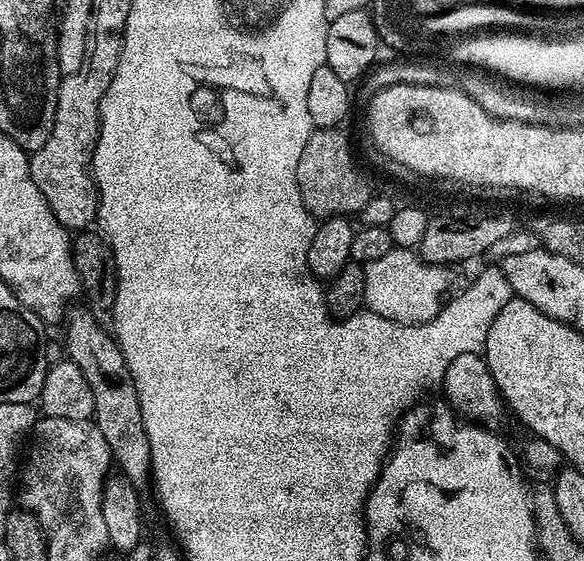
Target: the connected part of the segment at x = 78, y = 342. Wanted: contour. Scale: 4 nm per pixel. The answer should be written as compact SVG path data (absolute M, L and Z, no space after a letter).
M69 315L66 326L66 354L69 361L74 362L80 372L88 380L88 388L92 388L94 401L93 421L104 432L104 440L108 440L108 448L113 465L135 486L145 487L151 481L150 449L148 448L148 432L144 432L144 416L140 412L140 400L136 396L136 384L132 380L132 372L128 372L128 364L122 355L113 333L97 322L95 315Z

